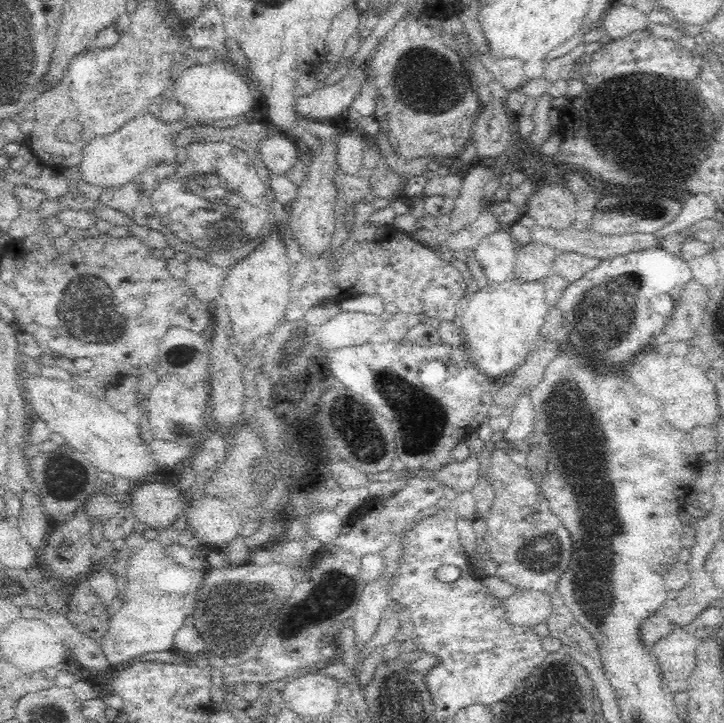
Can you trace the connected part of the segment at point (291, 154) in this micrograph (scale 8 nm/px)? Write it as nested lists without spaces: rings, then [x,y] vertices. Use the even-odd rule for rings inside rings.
[[[276,130],[272,134],[270,146],[262,146],[262,140],[260,140],[260,153],[264,165],[268,167],[271,173],[284,176],[287,176],[300,158],[295,144]]]

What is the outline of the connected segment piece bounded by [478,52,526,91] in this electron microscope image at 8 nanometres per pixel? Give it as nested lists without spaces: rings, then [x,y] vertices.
[[[480,54],[479,60],[487,70],[491,71],[507,91],[515,90],[526,82],[525,62],[519,58],[499,59],[491,54]]]

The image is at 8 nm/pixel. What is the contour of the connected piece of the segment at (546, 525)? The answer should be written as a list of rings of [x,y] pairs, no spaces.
[[[494,450],[490,460],[490,479],[495,495],[486,518],[487,532],[483,541],[488,544],[491,560],[498,567],[496,574],[518,591],[544,591],[558,602],[557,586],[561,574],[570,564],[572,538],[564,524],[550,510],[549,501],[542,497],[539,480],[532,477],[529,467],[512,462],[504,450]]]

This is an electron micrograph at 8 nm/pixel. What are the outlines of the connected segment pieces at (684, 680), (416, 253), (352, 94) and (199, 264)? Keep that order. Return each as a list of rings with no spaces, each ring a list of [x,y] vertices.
[[[678,628],[654,644],[653,653],[659,669],[673,693],[684,692],[690,686],[689,680],[697,664],[696,654],[700,642],[685,628]]]
[[[368,198],[356,203],[354,225],[348,239],[334,254],[326,248],[322,254],[306,255],[292,236],[289,221],[272,222],[271,227],[279,230],[291,267],[291,291],[285,318],[304,320],[304,314],[318,304],[339,304],[356,294],[378,294],[386,298],[384,302],[388,302],[388,310],[392,314],[406,312],[421,317],[427,314],[426,320],[429,322],[448,320],[458,323],[456,304],[465,296],[467,288],[462,272],[394,225],[372,225],[370,216],[376,211],[374,203],[369,204]]]
[[[356,68],[335,84],[324,85],[307,96],[296,96],[298,117],[333,120],[338,114],[345,114],[366,80],[365,70]]]
[[[192,256],[183,259],[188,270],[185,282],[194,291],[198,300],[212,308],[212,300],[217,297],[217,294],[221,294],[221,288],[229,270],[218,268],[209,262]]]

